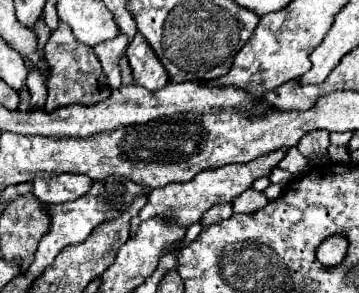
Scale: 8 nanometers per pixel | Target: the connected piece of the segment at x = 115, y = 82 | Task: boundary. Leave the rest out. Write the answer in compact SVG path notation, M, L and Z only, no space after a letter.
M116 36L114 40L106 40L100 42L92 48L102 64L102 70L108 78L108 84L112 90L120 88L120 72L118 72L118 54L126 50L126 38L124 36Z

